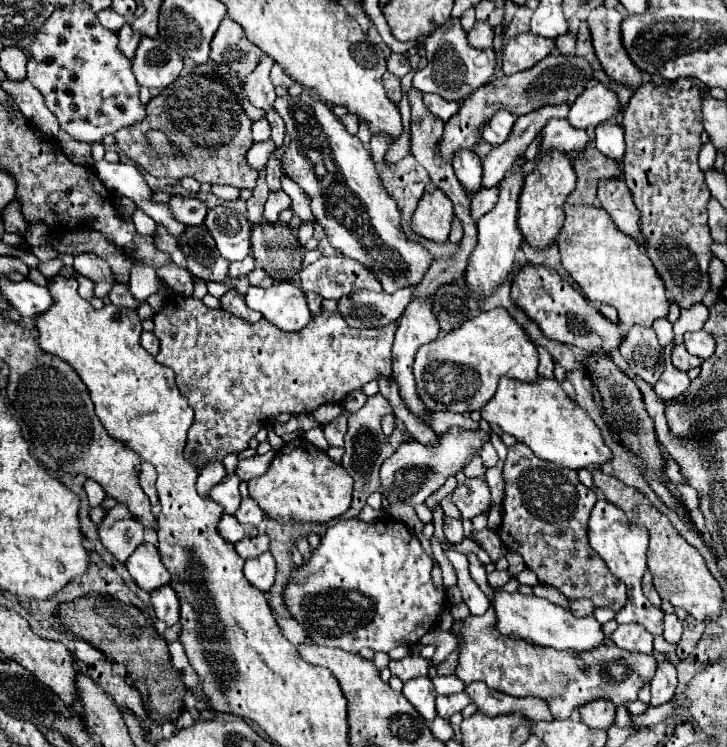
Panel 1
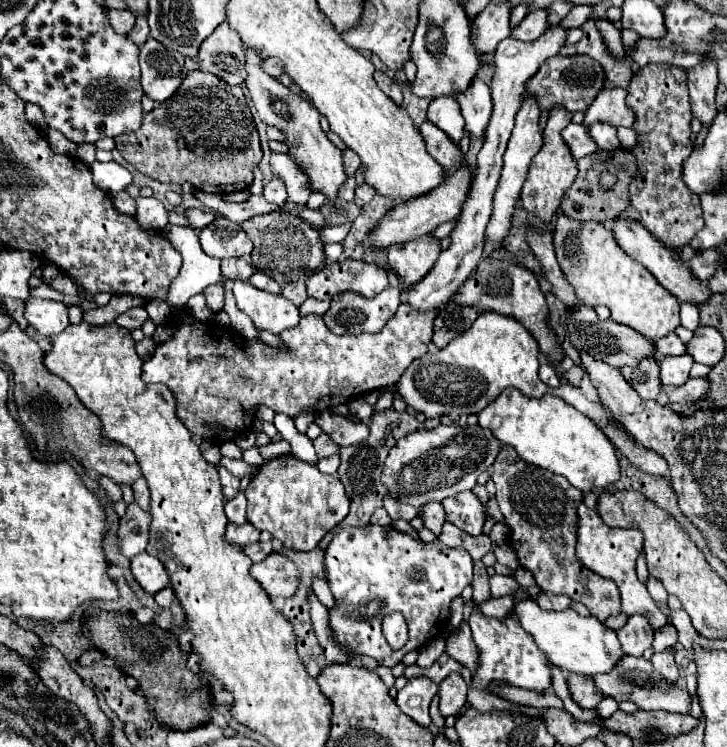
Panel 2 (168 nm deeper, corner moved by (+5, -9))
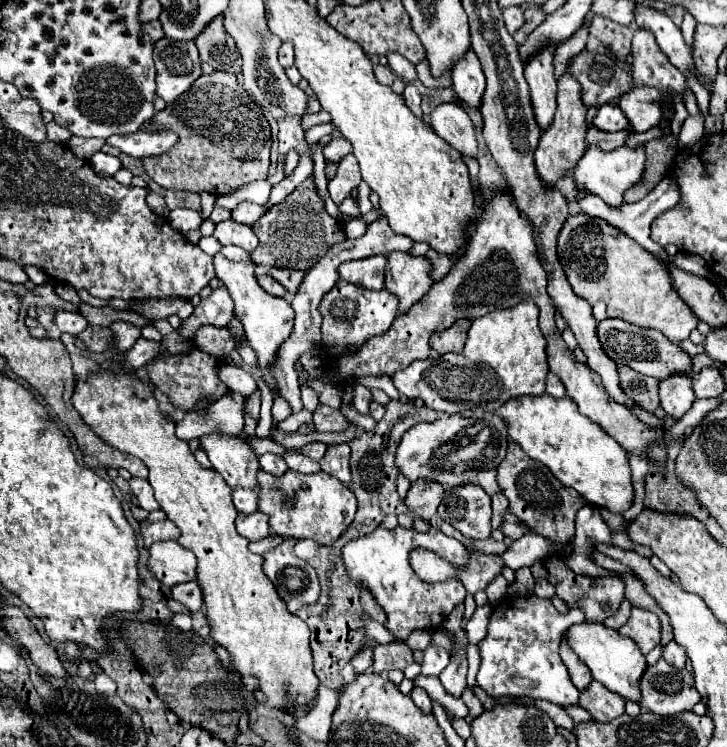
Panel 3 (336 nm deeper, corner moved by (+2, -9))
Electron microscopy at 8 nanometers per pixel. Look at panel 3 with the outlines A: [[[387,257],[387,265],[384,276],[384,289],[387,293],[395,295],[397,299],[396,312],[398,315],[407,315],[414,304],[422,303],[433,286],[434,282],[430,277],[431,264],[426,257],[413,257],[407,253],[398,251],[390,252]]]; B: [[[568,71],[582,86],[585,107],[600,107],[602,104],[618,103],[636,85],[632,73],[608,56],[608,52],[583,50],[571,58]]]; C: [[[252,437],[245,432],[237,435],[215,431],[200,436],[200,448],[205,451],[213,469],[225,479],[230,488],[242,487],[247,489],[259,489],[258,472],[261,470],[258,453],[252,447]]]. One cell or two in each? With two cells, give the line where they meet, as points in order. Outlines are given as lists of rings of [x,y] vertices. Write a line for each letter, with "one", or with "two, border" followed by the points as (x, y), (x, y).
A: one
B: one
C: one

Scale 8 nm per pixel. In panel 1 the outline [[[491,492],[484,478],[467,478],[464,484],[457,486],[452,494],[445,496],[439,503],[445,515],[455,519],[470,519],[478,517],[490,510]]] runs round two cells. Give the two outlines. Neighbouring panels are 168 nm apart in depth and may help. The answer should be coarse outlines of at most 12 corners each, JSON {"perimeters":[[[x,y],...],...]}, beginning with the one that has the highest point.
{"perimeters":[[[467,478],[452,495],[462,519],[490,510],[484,478]],[[452,494],[445,496],[439,503],[445,515],[461,519]]]}

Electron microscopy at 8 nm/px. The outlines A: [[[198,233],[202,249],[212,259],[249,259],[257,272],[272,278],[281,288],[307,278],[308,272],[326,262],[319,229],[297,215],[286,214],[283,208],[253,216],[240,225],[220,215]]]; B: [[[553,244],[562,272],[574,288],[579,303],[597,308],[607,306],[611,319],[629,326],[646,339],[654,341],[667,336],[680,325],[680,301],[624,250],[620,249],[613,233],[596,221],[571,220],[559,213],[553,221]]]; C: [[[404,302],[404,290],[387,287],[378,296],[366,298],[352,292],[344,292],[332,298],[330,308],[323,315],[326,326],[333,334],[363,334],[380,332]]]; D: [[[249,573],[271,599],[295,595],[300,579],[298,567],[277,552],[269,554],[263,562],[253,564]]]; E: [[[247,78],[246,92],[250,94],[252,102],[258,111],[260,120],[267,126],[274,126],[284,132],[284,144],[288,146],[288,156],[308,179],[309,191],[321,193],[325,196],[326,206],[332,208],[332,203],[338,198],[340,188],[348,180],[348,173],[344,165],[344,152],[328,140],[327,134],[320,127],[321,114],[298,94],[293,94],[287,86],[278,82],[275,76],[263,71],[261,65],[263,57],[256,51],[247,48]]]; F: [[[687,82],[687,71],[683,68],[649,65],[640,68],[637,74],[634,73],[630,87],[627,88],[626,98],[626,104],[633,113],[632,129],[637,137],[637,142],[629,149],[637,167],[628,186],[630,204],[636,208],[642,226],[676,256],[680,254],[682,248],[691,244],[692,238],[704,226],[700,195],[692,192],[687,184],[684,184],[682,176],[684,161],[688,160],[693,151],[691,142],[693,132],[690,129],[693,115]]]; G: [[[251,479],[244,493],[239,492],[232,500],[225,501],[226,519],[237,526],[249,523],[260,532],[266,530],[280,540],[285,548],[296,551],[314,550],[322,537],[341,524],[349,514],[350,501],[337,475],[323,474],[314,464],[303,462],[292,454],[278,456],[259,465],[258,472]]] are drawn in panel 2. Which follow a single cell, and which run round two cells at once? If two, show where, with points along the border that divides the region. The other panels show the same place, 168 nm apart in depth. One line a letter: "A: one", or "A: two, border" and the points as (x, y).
A: two, border (239, 225), (252, 243), (250, 259)
B: one
C: one
D: one
E: one
F: one
G: two, border (244, 493), (246, 499), (245, 516), (248, 522)

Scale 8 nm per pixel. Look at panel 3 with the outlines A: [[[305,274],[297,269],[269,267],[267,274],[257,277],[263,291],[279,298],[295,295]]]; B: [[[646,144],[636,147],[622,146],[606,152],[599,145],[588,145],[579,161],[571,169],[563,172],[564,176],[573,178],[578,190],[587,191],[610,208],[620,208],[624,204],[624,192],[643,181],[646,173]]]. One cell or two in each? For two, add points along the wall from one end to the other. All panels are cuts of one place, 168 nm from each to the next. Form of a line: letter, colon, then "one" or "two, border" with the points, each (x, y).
A: two, border (267, 273), (286, 289), (288, 295)
B: one

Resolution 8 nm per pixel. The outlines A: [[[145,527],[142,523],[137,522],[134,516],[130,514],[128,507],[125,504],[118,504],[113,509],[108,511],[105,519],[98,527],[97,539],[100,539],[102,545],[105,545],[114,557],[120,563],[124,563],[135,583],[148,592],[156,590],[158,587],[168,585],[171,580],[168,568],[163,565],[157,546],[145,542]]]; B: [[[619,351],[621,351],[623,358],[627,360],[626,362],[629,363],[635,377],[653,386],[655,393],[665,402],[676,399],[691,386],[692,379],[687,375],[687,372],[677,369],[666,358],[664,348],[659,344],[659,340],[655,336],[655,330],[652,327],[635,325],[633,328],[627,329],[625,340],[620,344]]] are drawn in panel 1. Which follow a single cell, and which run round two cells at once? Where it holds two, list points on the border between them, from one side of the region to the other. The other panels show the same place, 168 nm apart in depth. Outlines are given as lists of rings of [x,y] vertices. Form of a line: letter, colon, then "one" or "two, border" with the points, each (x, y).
A: two, border (144, 542), (126, 559), (125, 563)
B: two, border (667, 361), (663, 364), (663, 370), (654, 386)

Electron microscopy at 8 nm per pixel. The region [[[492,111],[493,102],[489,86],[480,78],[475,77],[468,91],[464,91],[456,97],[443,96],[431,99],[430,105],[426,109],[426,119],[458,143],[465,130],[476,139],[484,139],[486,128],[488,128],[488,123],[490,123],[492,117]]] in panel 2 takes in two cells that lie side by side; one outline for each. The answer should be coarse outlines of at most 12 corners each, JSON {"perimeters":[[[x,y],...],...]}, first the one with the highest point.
{"perimeters":[[[475,77],[455,98],[465,130],[484,139],[493,111],[489,86]],[[455,96],[433,98],[426,119],[458,143],[465,120]]]}

